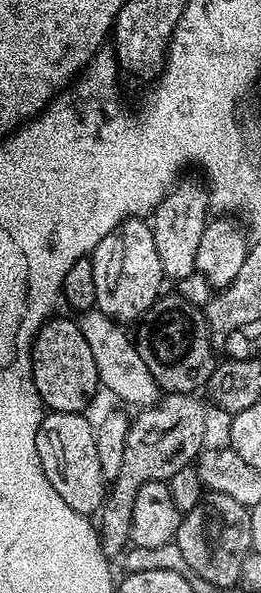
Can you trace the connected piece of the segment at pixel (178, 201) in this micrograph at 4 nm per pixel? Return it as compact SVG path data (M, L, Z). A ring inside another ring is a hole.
M178 179L173 189L158 202L151 213L155 250L159 250L163 274L173 282L187 278L187 274L197 271L195 254L199 254L199 242L203 239L203 230L210 215L208 212L211 212L208 187L200 179L185 179Z

